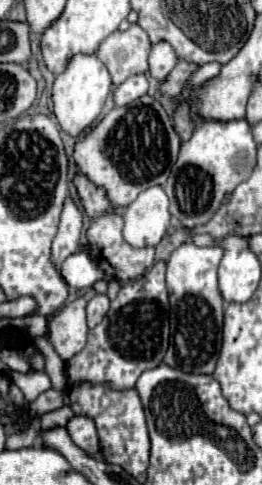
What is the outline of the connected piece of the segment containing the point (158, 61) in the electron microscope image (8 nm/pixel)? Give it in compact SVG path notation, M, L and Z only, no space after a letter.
M160 42L160 44L152 46L148 62L150 62L150 76L162 82L174 70L174 66L178 64L178 58L176 58L176 52L172 50L170 44Z

